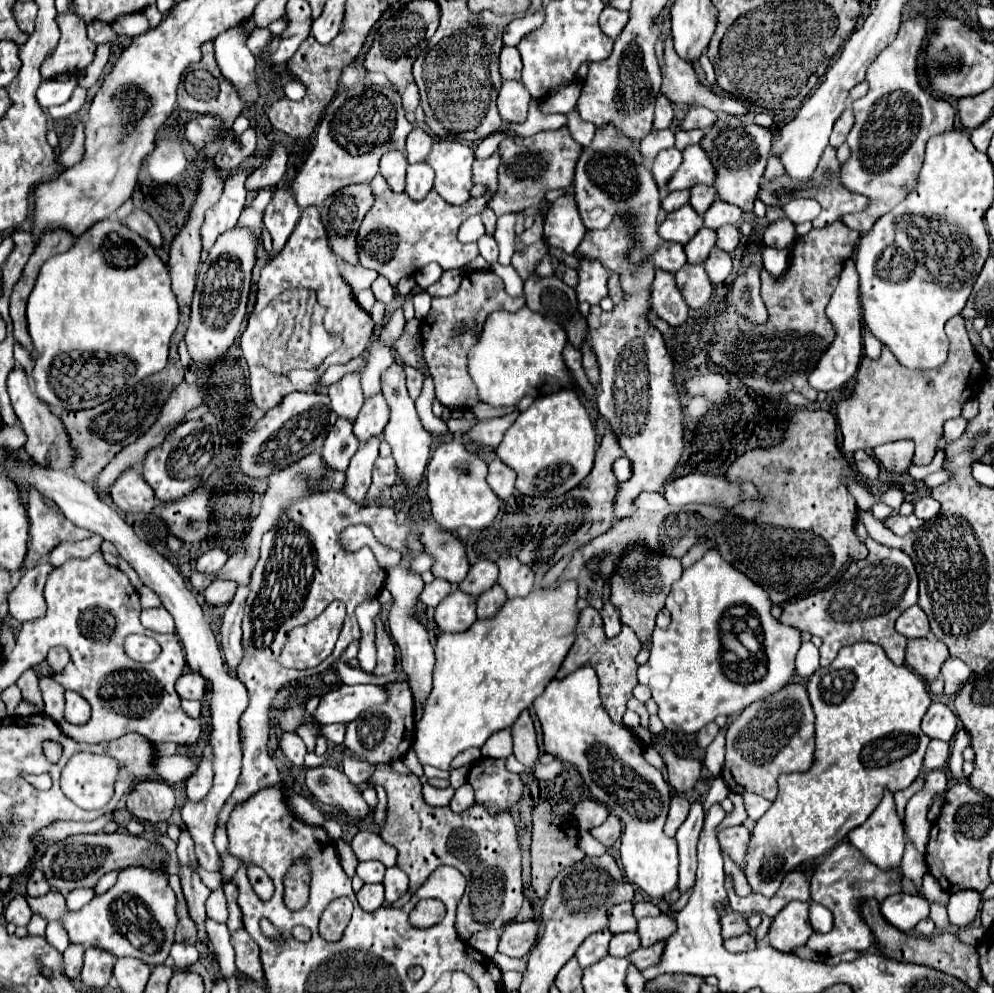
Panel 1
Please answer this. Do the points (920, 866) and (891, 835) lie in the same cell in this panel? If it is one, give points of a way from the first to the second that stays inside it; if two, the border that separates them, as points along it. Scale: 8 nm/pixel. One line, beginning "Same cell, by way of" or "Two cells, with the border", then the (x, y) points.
Two cells, with the border (906, 840), (905, 853), (902, 859), (902, 871), (906, 877), (912, 878), (912, 881), (917, 883), (917, 886)

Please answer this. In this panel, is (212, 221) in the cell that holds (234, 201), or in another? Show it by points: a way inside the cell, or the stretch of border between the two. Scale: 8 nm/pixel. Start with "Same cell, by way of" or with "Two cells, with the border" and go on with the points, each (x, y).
Same cell, by way of (222, 208)

